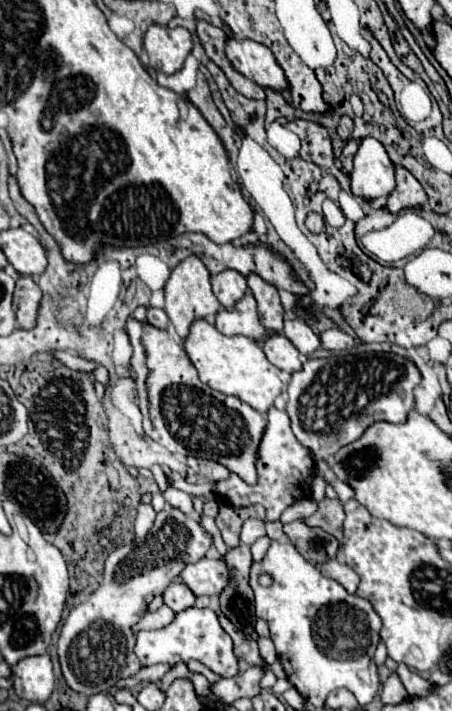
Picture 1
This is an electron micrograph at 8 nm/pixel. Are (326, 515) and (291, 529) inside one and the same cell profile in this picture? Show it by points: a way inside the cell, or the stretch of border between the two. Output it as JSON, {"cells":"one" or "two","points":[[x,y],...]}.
{"cells":"two","points":[[302,519],[307,526],[321,528],[321,530],[327,531],[327,534],[334,535],[341,543]]}

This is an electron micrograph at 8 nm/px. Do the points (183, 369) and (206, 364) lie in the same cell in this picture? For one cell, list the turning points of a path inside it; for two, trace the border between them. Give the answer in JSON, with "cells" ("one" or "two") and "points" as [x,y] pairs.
{"cells":"two","points":[[181,342],[193,366],[197,369],[203,384],[227,396],[236,396],[239,400],[246,402],[251,408],[259,412]]}

